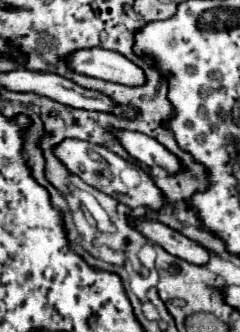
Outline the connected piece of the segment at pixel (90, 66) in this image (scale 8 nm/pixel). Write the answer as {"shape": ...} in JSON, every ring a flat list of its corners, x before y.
{"shape":[[104,48,78,50,68,58,68,64,80,74,116,82,122,86,140,86,146,80,144,70,140,66,130,62,126,56]]}

